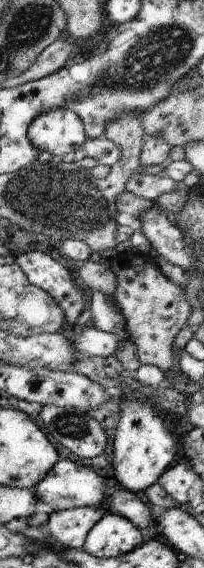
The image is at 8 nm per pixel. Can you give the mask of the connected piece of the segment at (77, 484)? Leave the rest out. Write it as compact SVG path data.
M67 459L56 462L55 468L52 468L52 471L48 472L48 475L44 476L44 479L40 480L40 483L36 484L32 490L36 493L38 502L46 504L52 512L84 506L107 510L106 500L110 499L113 484L113 481L106 481L93 468L78 465Z

